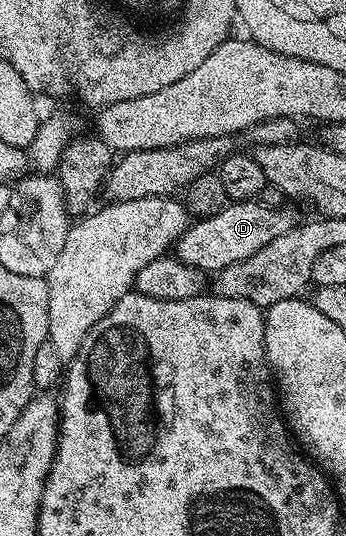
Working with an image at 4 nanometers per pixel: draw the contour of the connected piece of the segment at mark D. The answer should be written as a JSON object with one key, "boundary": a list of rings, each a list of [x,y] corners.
{"boundary":[[[257,199],[230,202],[216,214],[195,219],[178,237],[176,256],[188,266],[199,268],[203,274],[216,274],[224,270],[224,266],[232,266],[232,262],[252,258],[252,254],[268,246],[272,238],[288,234],[295,223],[296,217],[290,206],[265,208]]]}

